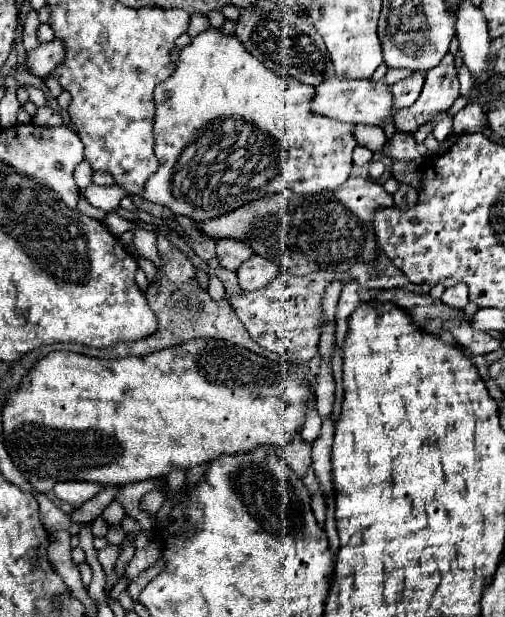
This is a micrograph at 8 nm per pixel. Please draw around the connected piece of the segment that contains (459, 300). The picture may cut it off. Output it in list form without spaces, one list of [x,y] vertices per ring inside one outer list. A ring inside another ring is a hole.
[[[457,284],[457,286],[449,286],[445,292],[443,292],[443,296],[441,296],[441,300],[447,304],[447,306],[451,306],[451,308],[463,308],[463,306],[467,306],[467,286],[463,286],[463,284]]]

